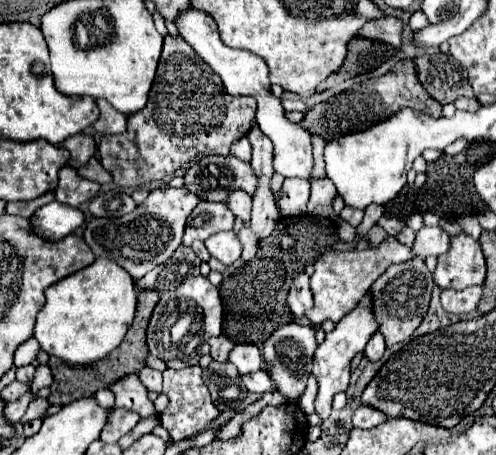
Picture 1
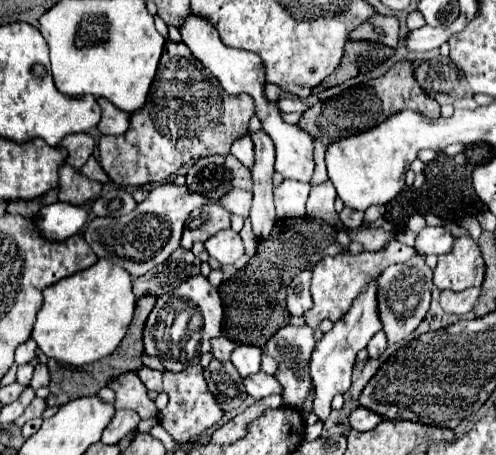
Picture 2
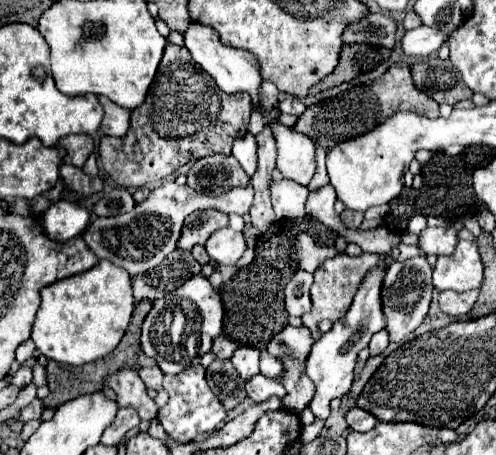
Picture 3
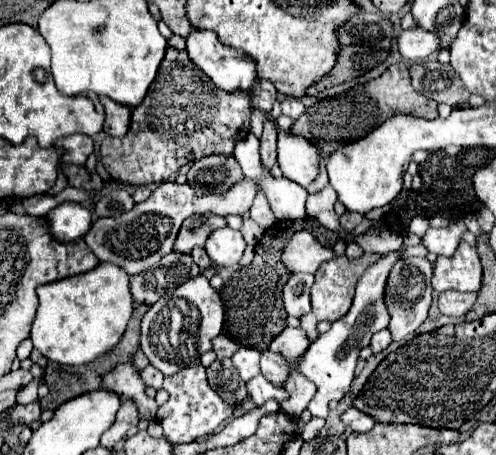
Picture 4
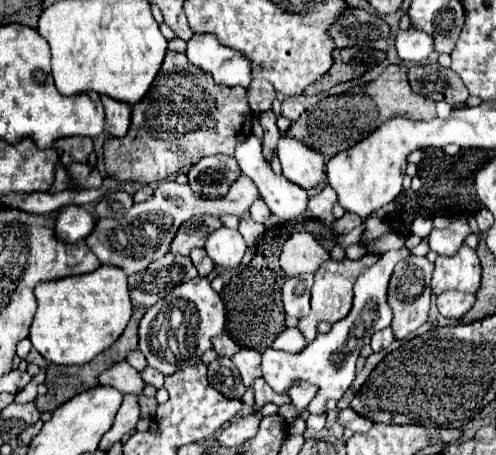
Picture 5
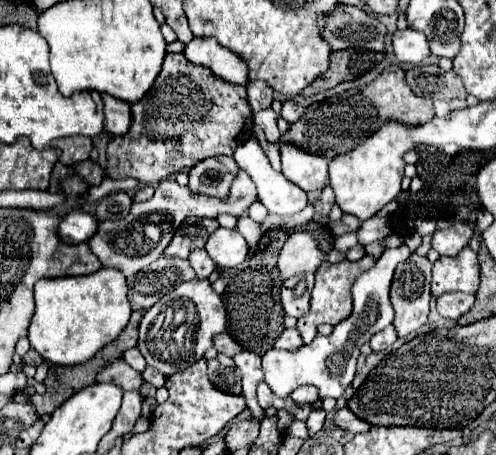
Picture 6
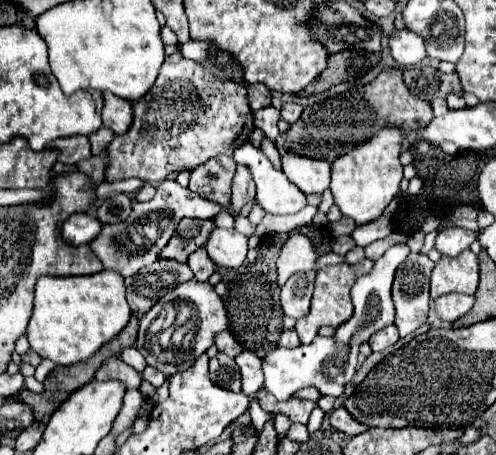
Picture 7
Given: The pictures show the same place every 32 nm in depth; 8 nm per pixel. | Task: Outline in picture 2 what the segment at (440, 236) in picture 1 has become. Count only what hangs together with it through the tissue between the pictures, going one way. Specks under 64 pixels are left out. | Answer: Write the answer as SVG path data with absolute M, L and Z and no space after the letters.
M436 226L436 228L422 228L418 238L416 238L416 250L418 254L422 256L428 256L428 254L446 254L452 250L452 244L454 244L454 236L448 228L444 226Z

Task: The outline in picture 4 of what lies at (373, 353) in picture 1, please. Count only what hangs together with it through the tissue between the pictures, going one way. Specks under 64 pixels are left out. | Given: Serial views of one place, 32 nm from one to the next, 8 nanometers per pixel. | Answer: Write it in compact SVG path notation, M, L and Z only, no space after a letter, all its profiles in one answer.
M386 328L386 330L380 330L380 332L376 332L376 334L372 336L370 348L372 348L372 352L376 354L376 352L382 352L384 348L388 348L390 342L392 342L392 334L390 334L388 328Z

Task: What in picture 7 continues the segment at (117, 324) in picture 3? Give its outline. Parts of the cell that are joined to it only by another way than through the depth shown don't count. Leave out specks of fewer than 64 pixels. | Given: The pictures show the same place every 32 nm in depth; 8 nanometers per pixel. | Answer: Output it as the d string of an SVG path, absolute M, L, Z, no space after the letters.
M102 270L90 276L58 278L44 276L36 282L34 314L28 322L30 348L56 364L70 366L88 360L104 342L112 340L130 320L130 306L124 294L124 278L118 272Z

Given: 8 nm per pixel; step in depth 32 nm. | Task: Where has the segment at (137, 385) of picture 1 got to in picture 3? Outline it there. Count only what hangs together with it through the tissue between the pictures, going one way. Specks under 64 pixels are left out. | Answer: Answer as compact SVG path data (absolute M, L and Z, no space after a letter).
M120 368L112 376L106 376L104 380L106 388L112 388L116 392L118 406L132 406L140 414L142 420L154 420L158 406L156 402L146 394L146 386L138 376L138 370L134 368Z

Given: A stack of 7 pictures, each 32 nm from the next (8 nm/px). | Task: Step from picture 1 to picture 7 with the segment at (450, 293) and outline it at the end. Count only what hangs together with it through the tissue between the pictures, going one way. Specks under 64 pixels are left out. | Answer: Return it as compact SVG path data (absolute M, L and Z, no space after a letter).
M448 294L448 296L440 296L434 304L436 314L446 320L446 322L454 322L460 316L464 316L474 304L474 296L464 296L464 294Z

